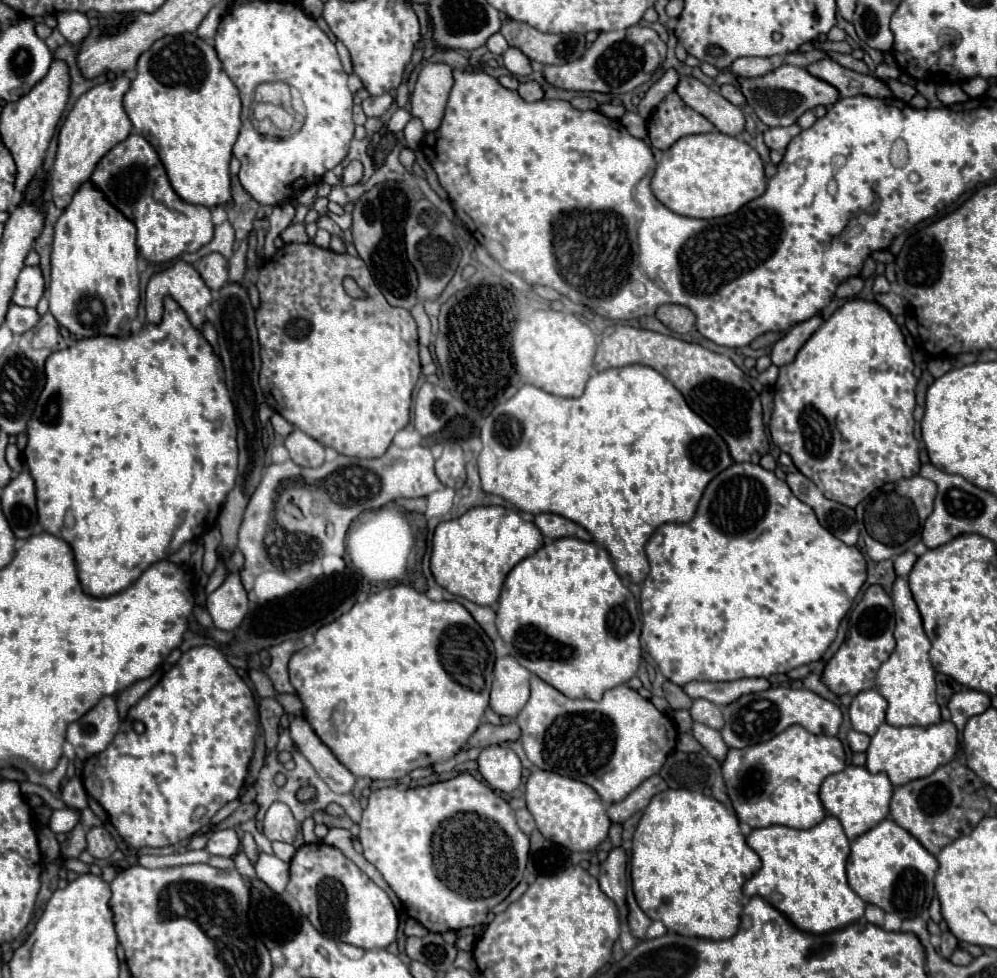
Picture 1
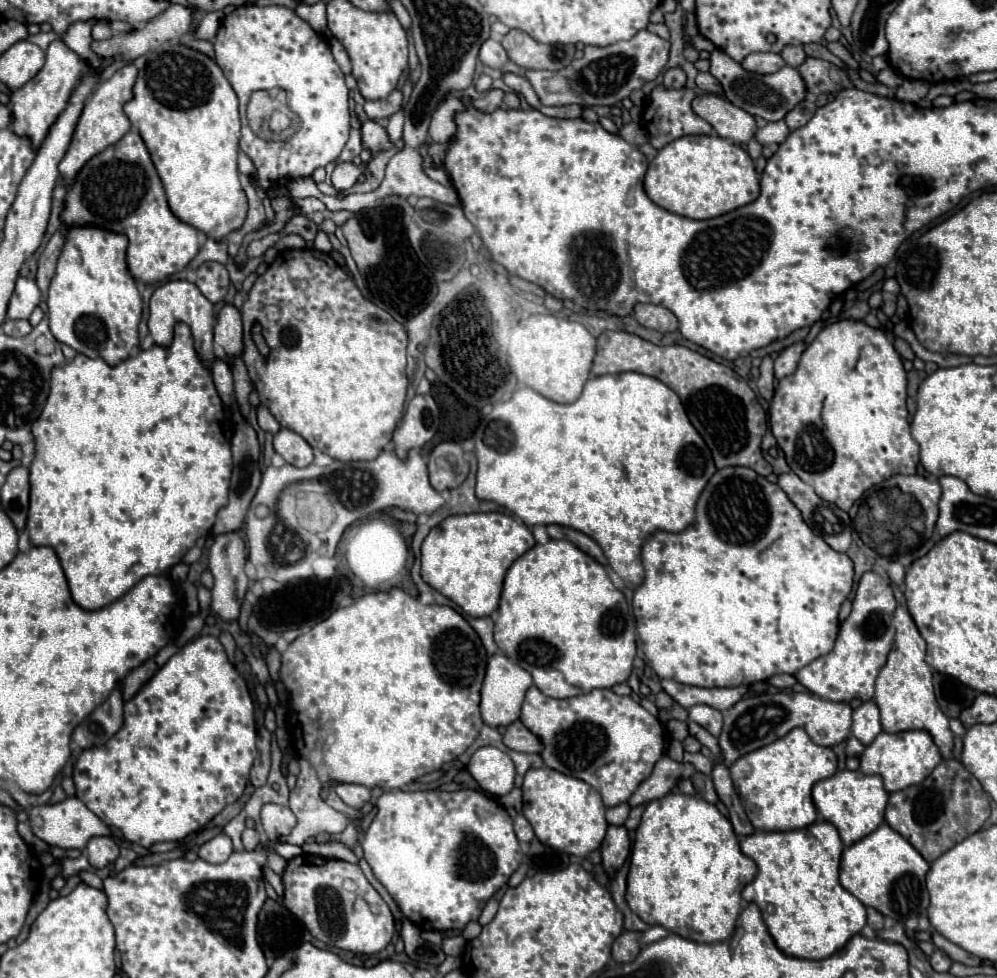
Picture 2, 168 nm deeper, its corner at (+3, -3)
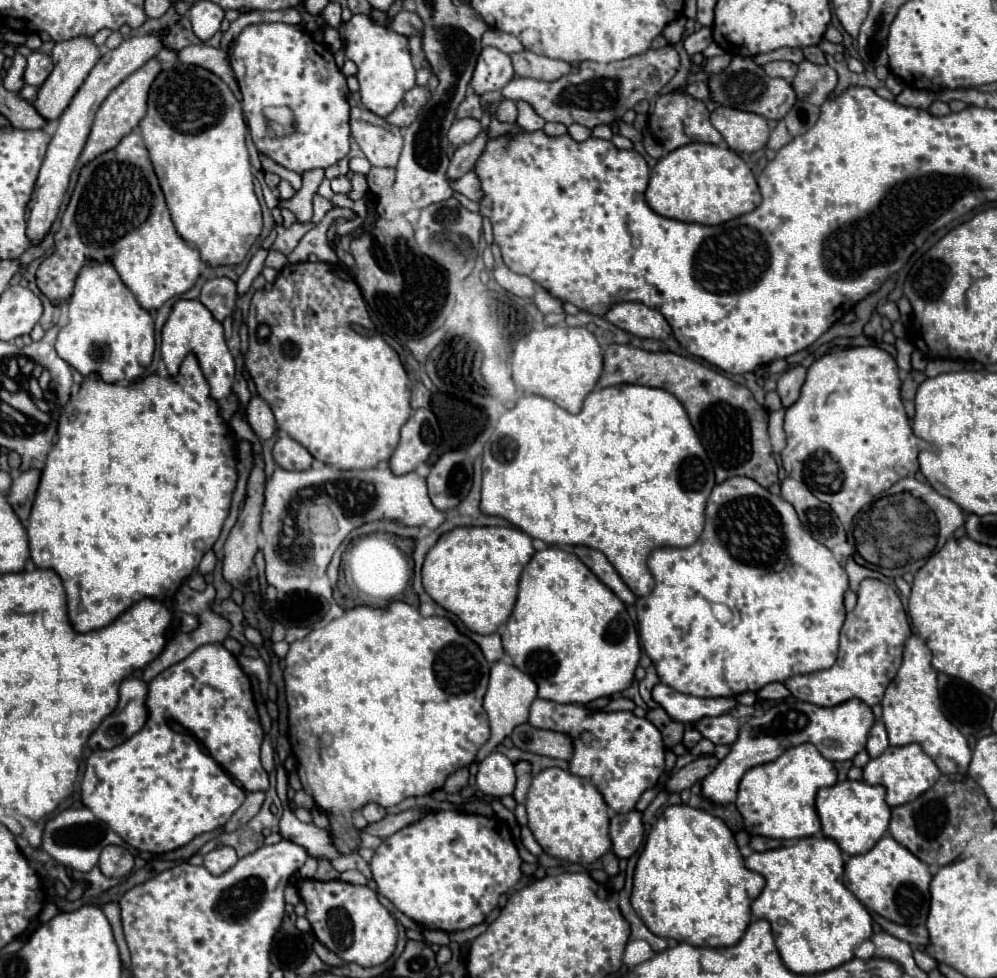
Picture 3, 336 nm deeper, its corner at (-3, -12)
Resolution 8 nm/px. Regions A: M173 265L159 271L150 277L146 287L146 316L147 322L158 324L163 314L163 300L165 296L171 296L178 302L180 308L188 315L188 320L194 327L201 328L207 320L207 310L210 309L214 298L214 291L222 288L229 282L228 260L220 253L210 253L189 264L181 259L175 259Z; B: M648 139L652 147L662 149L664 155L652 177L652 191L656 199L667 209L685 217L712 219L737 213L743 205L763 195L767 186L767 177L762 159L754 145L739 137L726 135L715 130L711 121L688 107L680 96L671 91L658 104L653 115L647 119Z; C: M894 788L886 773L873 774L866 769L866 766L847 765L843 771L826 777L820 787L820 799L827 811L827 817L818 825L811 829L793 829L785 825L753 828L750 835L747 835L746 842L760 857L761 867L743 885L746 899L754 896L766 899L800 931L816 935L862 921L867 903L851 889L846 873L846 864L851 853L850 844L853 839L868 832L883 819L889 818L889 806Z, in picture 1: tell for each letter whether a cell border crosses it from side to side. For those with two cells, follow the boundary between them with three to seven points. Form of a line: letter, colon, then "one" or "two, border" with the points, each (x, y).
A: two, border (193, 264), (192, 266), (213, 291)
B: two, border (714, 130), (682, 136), (664, 151)
C: two, border (827, 814), (831, 814), (839, 821), (845, 836), (850, 841)

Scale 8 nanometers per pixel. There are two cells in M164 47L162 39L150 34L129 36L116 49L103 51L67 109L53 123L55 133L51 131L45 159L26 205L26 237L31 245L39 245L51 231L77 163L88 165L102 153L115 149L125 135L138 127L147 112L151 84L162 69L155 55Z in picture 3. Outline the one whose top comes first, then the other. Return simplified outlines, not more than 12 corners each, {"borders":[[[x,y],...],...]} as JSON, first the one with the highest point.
{"borders":[[[150,34],[103,51],[51,141],[26,205],[26,237],[51,231],[91,132],[119,86],[164,47]],[[155,58],[112,89],[78,160],[115,149],[146,115]]]}

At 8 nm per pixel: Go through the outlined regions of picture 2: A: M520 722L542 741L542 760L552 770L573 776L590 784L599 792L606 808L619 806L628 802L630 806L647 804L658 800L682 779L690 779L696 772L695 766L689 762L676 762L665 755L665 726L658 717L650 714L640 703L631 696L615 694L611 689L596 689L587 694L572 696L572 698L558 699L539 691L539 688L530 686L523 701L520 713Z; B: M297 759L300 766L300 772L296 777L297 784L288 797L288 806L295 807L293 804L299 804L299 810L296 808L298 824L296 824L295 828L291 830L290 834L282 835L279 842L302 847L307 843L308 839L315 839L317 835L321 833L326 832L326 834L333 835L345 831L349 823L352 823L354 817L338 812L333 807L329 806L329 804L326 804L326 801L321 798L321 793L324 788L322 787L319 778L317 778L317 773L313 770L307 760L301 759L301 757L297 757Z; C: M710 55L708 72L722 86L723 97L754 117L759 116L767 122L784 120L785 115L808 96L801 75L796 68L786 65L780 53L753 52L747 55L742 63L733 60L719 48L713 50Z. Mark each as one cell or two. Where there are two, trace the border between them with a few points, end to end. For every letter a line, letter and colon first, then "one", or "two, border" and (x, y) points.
A: two, border (664, 753), (656, 761), (650, 774), (628, 797), (628, 801)
B: one
C: two, border (742, 63), (745, 68), (757, 73), (774, 72), (785, 65)

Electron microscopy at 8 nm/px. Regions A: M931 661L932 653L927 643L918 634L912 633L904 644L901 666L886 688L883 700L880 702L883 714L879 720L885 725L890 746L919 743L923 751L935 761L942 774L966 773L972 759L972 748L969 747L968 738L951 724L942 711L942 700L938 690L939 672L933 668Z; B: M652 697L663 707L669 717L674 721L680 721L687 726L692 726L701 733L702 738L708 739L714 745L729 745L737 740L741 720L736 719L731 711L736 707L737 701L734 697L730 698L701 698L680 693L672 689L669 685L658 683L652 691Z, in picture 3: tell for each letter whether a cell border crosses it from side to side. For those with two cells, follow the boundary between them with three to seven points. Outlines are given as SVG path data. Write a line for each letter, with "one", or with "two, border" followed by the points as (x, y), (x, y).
A: one
B: two, border (730, 712), (724, 712), (717, 716), (703, 716), (692, 726)

